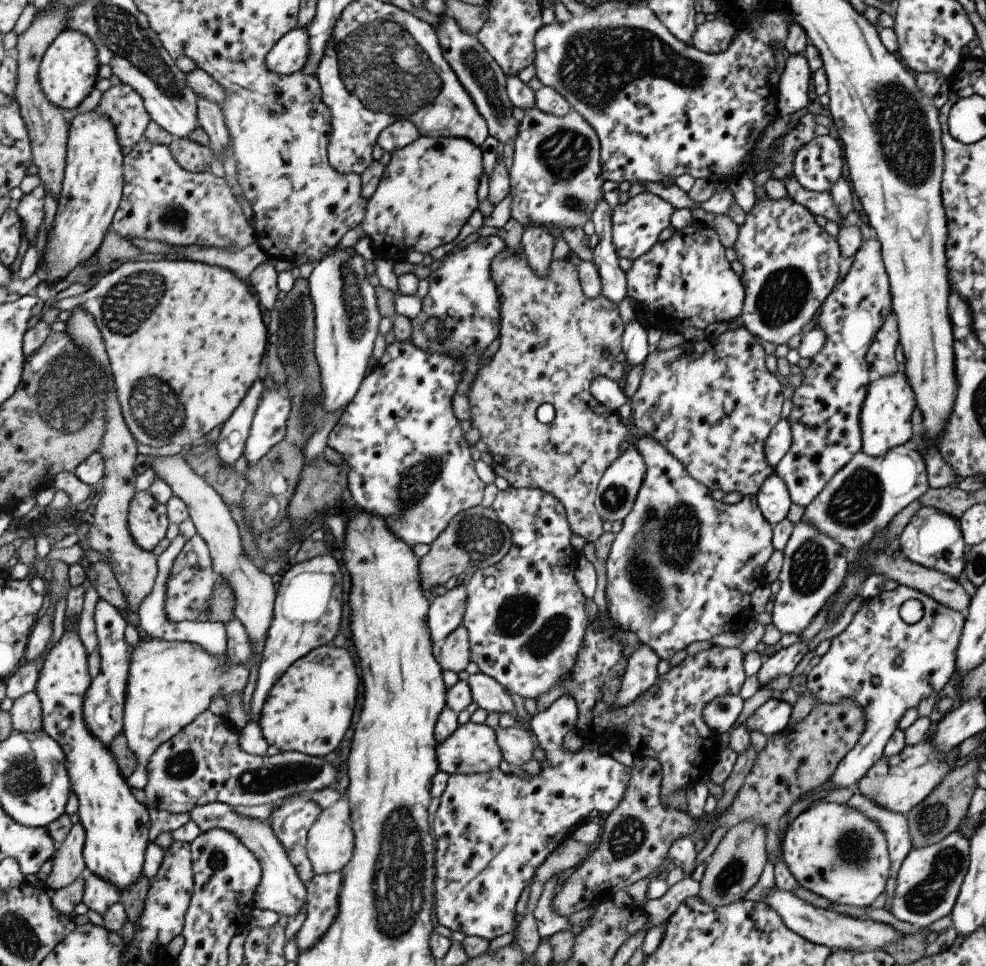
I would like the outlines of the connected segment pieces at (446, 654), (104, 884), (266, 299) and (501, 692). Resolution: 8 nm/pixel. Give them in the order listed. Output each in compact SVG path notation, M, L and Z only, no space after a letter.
M460 626L452 635L449 635L442 646L439 666L442 671L452 671L457 675L466 669L471 662L469 639L466 630Z
M86 874L83 902L92 910L103 916L114 904L119 903L120 891L114 884L100 879L95 874Z
M269 258L262 262L250 276L250 284L258 293L259 302L269 311L275 308L275 302L280 292L280 285L278 284L280 277L274 264L270 264Z
M478 673L473 676L470 675L467 682L471 689L473 702L479 708L486 710L488 713L515 714L514 700L510 698L510 694L496 680L483 673Z

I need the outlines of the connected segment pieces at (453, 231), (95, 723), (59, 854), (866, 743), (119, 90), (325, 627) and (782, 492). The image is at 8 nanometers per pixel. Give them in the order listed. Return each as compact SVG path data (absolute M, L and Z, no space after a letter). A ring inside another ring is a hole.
M423 136L402 149L393 151L385 166L374 195L367 201L365 216L360 222L364 235L372 242L377 259L404 259L413 251L422 255L452 242L471 214L479 209L477 188L484 172L481 148L459 137Z
M98 600L94 612L94 623L96 623L101 664L99 674L91 680L90 687L83 697L83 720L92 737L97 739L104 747L109 748L123 730L127 673L129 657L133 652L133 647L128 646L124 640L127 622L121 616L119 610L106 600Z
M79 822L72 826L68 837L53 855L53 870L43 883L48 891L52 893L69 886L78 877L82 877L82 872L86 872L83 860L84 844L85 829Z
M899 585L896 590L883 591L879 596L864 602L860 610L854 614L854 619L846 630L832 639L830 650L821 657L820 662L803 680L803 687L814 697L818 704L838 705L847 699L852 700L865 715L864 733L860 736L858 743L844 756L837 765L830 780L836 784L836 788L846 788L860 781L874 764L882 758L889 739L899 728L899 722L910 708L921 707L922 700L929 699L933 694L939 692L948 684L952 675L955 674L956 650L965 624L964 616L953 609L938 604L936 600L918 590ZM916 598L923 605L922 620L906 624L900 617L900 606ZM871 678L879 678L880 684L871 684Z
M122 82L103 93L96 110L111 119L122 147L136 146L151 122L140 94Z
M326 552L302 563L291 564L277 577L277 596L273 607L273 620L260 652L262 661L258 670L256 690L250 700L249 720L260 723L262 710L274 684L286 670L300 658L316 648L332 644L338 634L344 604L344 574L340 562Z
M775 472L763 483L756 496L758 507L770 525L779 524L787 518L791 499L786 484Z

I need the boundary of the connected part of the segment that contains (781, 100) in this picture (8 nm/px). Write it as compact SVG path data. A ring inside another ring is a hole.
M803 54L791 55L777 84L778 116L788 117L807 108L812 72Z

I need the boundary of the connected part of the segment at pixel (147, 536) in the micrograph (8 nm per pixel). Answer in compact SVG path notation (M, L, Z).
M149 491L137 492L130 504L127 522L134 541L146 551L158 546L169 526L166 506L159 504Z

